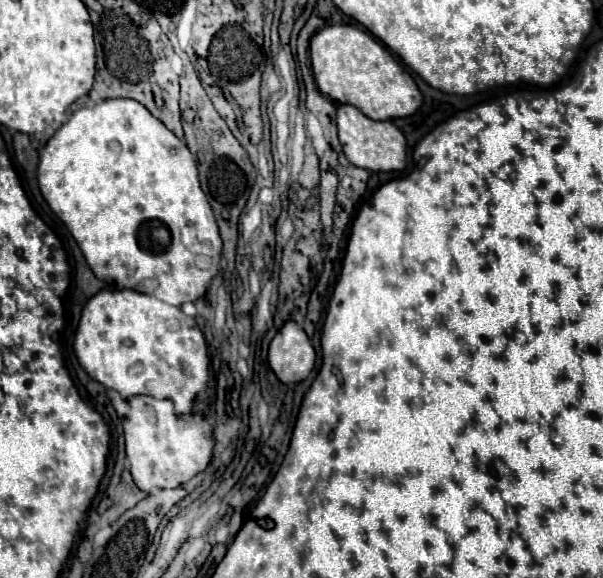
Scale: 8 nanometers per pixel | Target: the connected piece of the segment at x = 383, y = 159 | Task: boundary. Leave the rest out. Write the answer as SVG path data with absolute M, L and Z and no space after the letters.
M343 104L337 110L337 126L339 126L339 142L343 146L343 152L351 164L357 168L365 168L371 172L391 172L391 170L403 170L405 168L405 136L391 120L371 120L365 114L361 114L351 104Z

